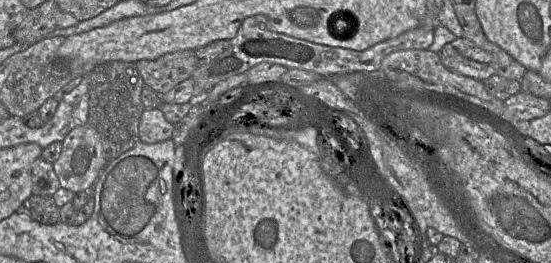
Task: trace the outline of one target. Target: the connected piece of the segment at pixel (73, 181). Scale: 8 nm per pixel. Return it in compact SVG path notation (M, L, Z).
M87 123L65 137L53 168L60 186L77 193L93 185L106 164L102 138Z

